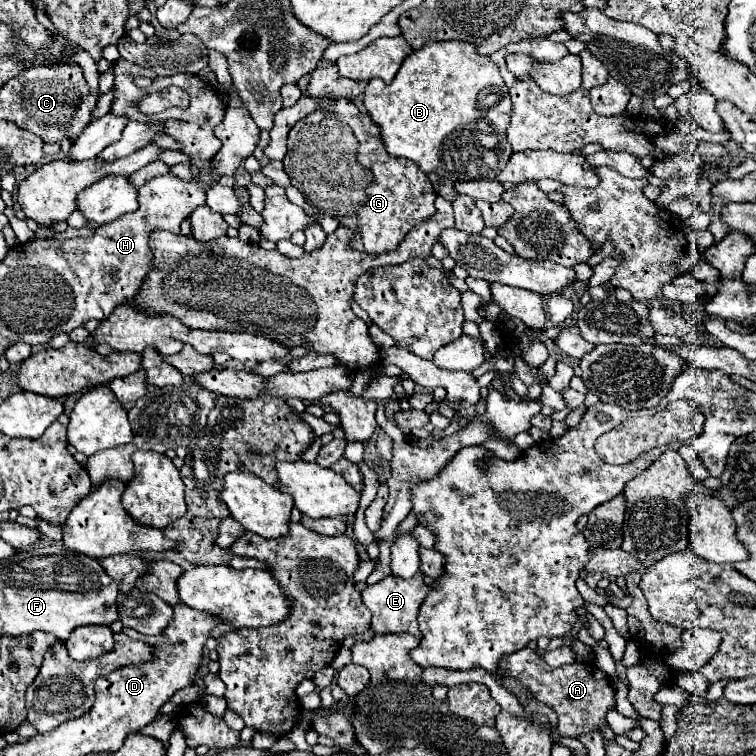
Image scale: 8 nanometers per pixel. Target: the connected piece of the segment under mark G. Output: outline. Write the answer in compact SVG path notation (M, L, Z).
M330 98L334 104L332 108L326 110L316 110L314 114L306 116L296 124L290 134L288 134L288 152L284 156L284 168L286 174L292 180L292 186L296 186L304 200L318 210L322 216L332 216L338 220L340 226L350 228L356 232L350 238L350 248L356 252L366 252L370 256L378 254L388 254L396 252L406 234L430 220L436 214L434 200L436 192L420 168L416 164L404 160L404 158L394 158L386 152L382 140L380 140L380 126L372 122L372 118L364 112L360 112L352 100L336 100Z

